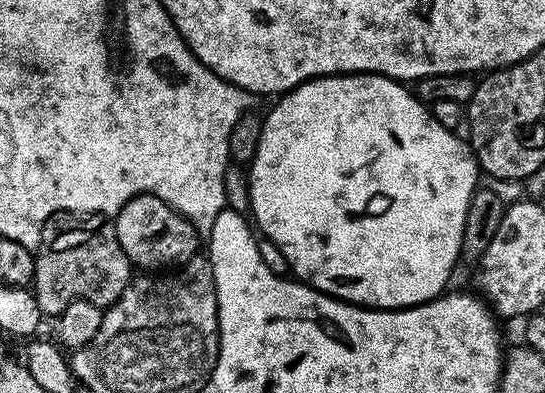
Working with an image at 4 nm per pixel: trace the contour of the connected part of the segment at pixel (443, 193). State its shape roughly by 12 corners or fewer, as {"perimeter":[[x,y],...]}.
{"perimeter":[[398,79],[278,96],[250,218],[385,311],[448,290],[481,176]]}

